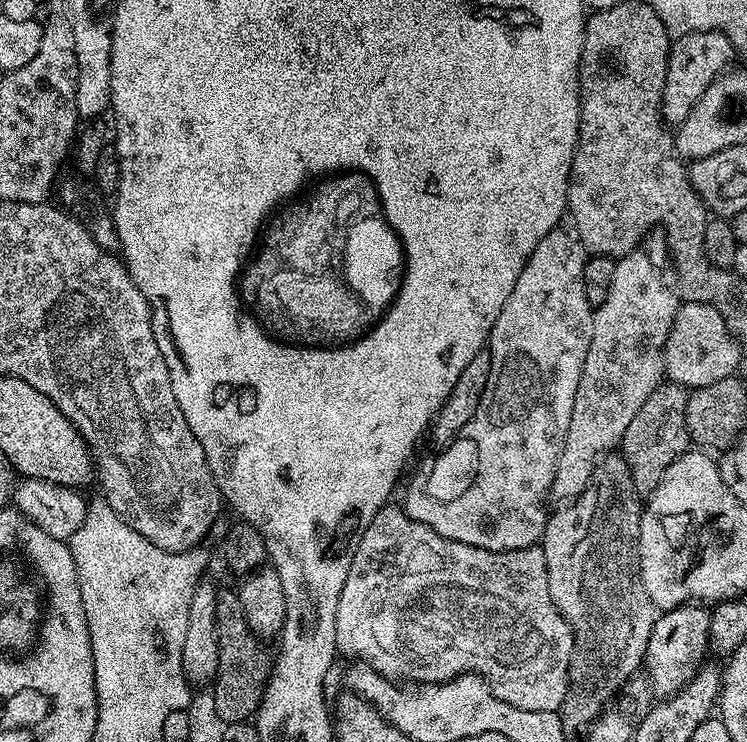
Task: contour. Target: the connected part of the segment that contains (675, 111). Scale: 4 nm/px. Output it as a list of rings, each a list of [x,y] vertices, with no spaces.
[[[697,30],[685,36],[675,37],[668,50],[668,65],[666,66],[666,82],[662,90],[660,113],[669,126],[679,126],[686,122],[687,116],[694,110],[720,64],[728,56],[728,43],[723,37],[711,35],[706,30]]]

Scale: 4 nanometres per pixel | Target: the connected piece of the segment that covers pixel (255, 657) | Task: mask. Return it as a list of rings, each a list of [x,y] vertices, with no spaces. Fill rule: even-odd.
[[[219,591],[216,595],[216,629],[218,630],[218,670],[216,679],[211,681],[210,691],[214,698],[214,710],[218,710],[218,718],[226,722],[248,722],[255,717],[264,697],[264,688],[272,670],[273,661],[270,652],[263,648],[261,637],[250,630],[246,622],[246,614],[242,610],[242,602],[235,591]]]

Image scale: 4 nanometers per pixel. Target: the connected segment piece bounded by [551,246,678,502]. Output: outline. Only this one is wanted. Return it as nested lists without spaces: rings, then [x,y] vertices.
[[[641,246],[632,252],[627,252],[625,256],[619,257],[614,266],[614,282],[610,294],[606,298],[606,302],[602,302],[600,307],[592,313],[592,321],[594,322],[594,334],[590,338],[590,350],[586,354],[586,362],[582,366],[582,378],[578,382],[578,394],[574,394],[574,414],[570,414],[570,426],[568,433],[564,439],[564,445],[560,451],[560,457],[556,463],[556,473],[554,474],[554,482],[552,483],[551,495],[557,496],[560,502],[571,502],[576,496],[582,492],[590,482],[593,470],[596,469],[596,462],[602,454],[608,454],[619,445],[621,438],[626,434],[626,426],[630,426],[630,422],[634,418],[634,414],[638,414],[638,410],[642,410],[642,402],[646,402],[646,398],[650,398],[650,394],[654,394],[654,390],[665,379],[664,375],[664,347],[666,346],[666,338],[672,329],[672,323],[676,317],[676,309],[678,307],[678,292],[666,277],[660,273],[660,268],[654,261],[648,257],[647,247]]]

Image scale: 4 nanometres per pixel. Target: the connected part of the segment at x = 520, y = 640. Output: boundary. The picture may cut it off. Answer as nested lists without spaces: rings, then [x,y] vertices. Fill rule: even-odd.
[[[385,506],[378,510],[378,514],[374,514],[374,518],[370,523],[364,525],[364,533],[358,537],[356,541],[356,553],[350,562],[350,574],[346,578],[346,584],[342,586],[342,592],[338,598],[338,612],[336,614],[336,647],[341,653],[344,652],[348,656],[356,656],[357,661],[363,662],[376,672],[382,673],[387,680],[411,682],[413,684],[444,684],[447,680],[453,680],[456,676],[467,676],[475,674],[484,679],[484,683],[492,689],[492,693],[498,698],[502,698],[502,702],[510,702],[510,706],[518,706],[518,710],[534,710],[535,712],[559,712],[563,706],[565,698],[568,696],[568,675],[570,674],[570,662],[572,655],[576,649],[576,639],[572,633],[572,627],[569,626],[566,618],[554,606],[554,602],[550,598],[550,582],[546,574],[546,558],[544,557],[544,549],[540,546],[530,548],[519,548],[513,552],[491,552],[490,550],[482,550],[478,546],[470,546],[466,542],[458,542],[451,540],[445,536],[441,536],[439,532],[435,532],[428,524],[423,524],[412,519],[403,507],[392,508],[393,506]]]

